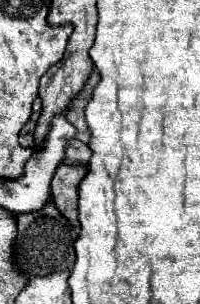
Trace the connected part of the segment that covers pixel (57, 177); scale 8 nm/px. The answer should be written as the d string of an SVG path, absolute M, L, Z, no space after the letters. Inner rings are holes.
M61 163L57 167L57 171L53 175L53 183L51 183L53 203L75 227L79 225L79 219L77 219L77 215L79 215L79 209L77 209L79 181L83 181L85 175L87 175L87 167Z

